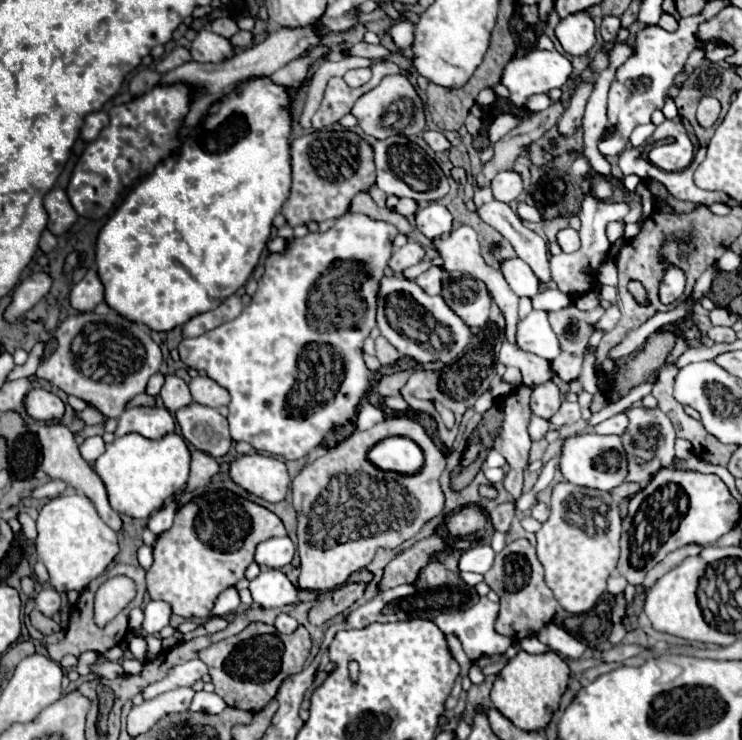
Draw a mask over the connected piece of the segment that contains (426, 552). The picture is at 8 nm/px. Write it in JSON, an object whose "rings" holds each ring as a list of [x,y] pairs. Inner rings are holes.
{"rings":[[[434,534],[434,536],[426,538],[426,540],[416,542],[408,550],[402,550],[384,568],[384,574],[382,574],[380,582],[376,584],[378,586],[378,592],[388,590],[388,588],[396,588],[400,584],[412,584],[418,578],[420,570],[432,560],[432,554],[448,548],[446,540],[448,540],[446,536]]]}

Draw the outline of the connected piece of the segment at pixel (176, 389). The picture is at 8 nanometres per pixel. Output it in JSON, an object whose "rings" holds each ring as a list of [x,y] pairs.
{"rings":[[[164,374],[164,384],[160,388],[160,398],[172,414],[176,410],[188,406],[188,402],[192,402],[192,394],[188,390],[188,384],[182,378],[178,378],[176,374]]]}

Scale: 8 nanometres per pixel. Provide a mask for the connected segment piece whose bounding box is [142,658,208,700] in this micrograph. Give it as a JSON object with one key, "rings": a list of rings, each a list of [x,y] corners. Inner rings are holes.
{"rings":[[[198,658],[196,660],[190,660],[190,662],[184,662],[180,666],[174,666],[170,668],[170,672],[160,680],[160,682],[154,682],[150,686],[146,686],[142,690],[142,696],[144,700],[148,698],[154,698],[156,694],[162,694],[162,692],[168,692],[168,690],[174,690],[174,688],[182,688],[182,686],[192,686],[196,680],[200,680],[204,674],[208,672],[206,664],[200,662]]]}

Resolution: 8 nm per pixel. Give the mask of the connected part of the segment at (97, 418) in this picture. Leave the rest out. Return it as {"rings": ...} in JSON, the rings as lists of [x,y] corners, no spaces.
{"rings":[[[86,406],[82,412],[76,412],[76,418],[80,418],[82,422],[104,422],[104,414],[94,406]]]}

